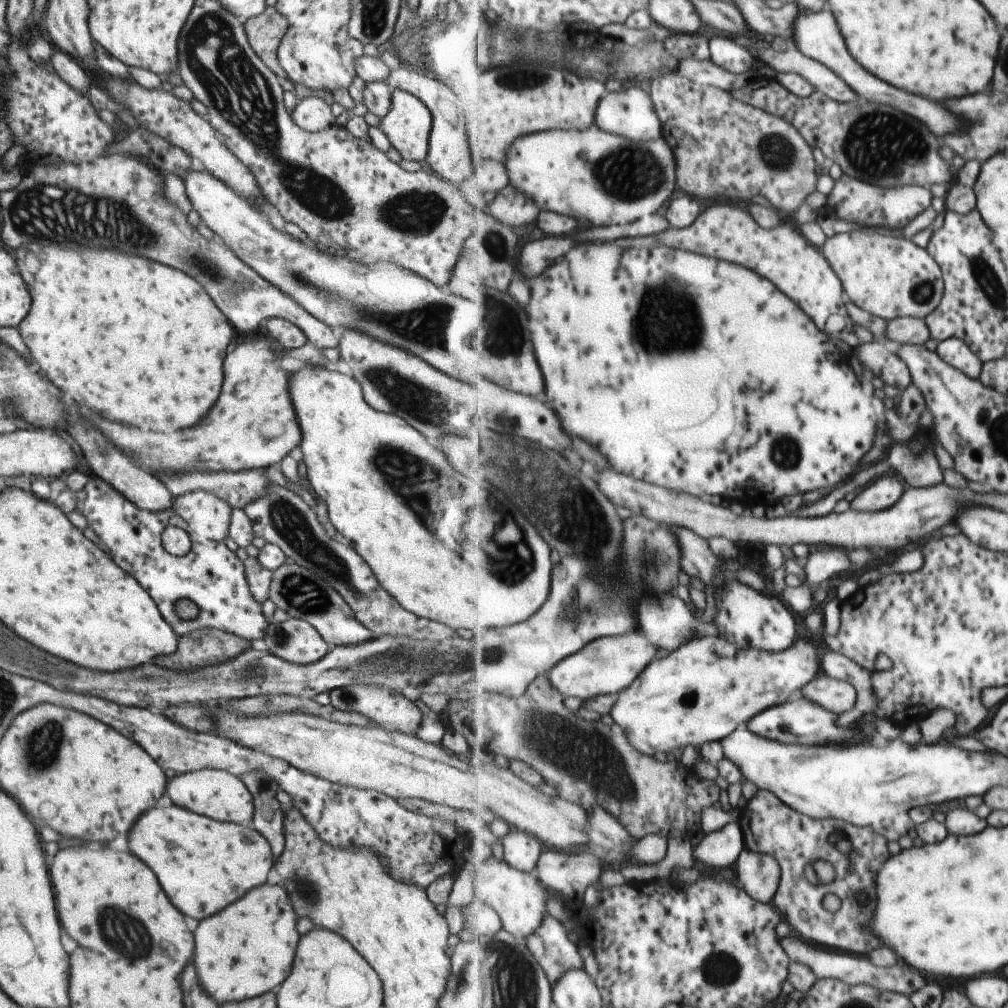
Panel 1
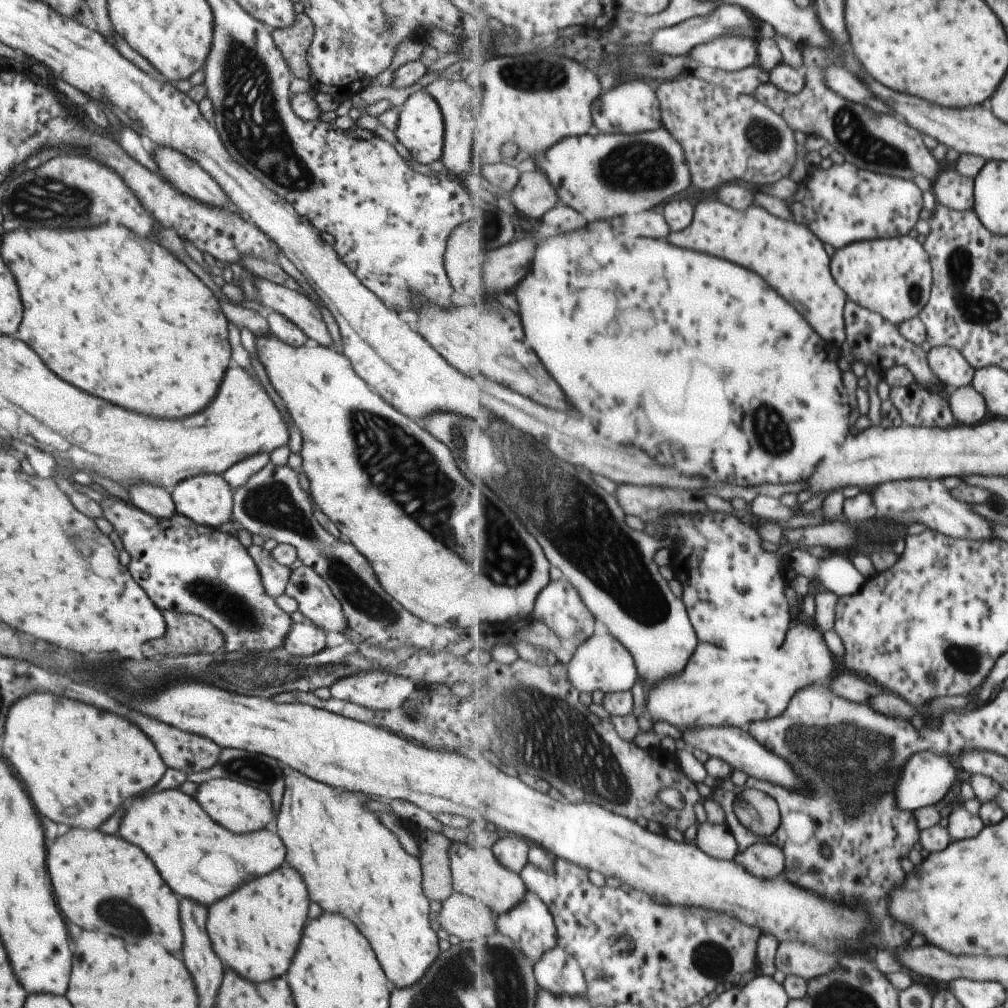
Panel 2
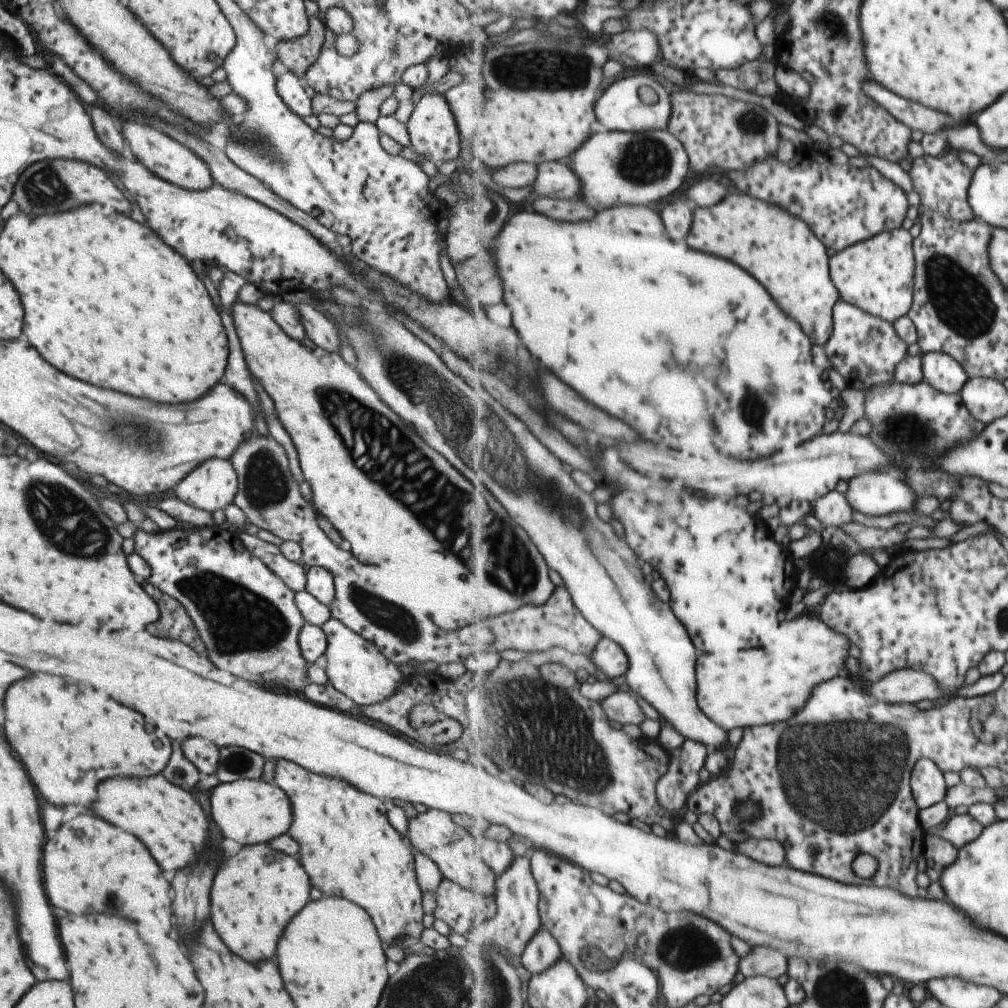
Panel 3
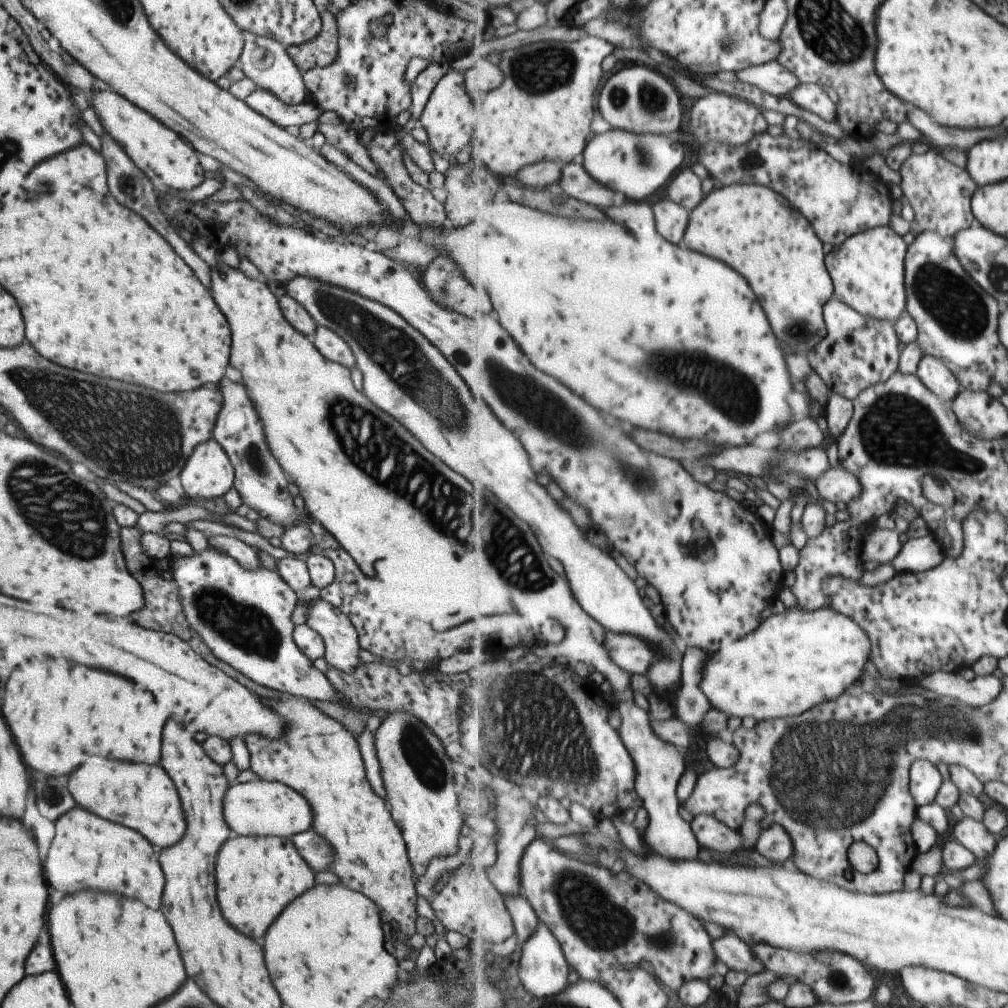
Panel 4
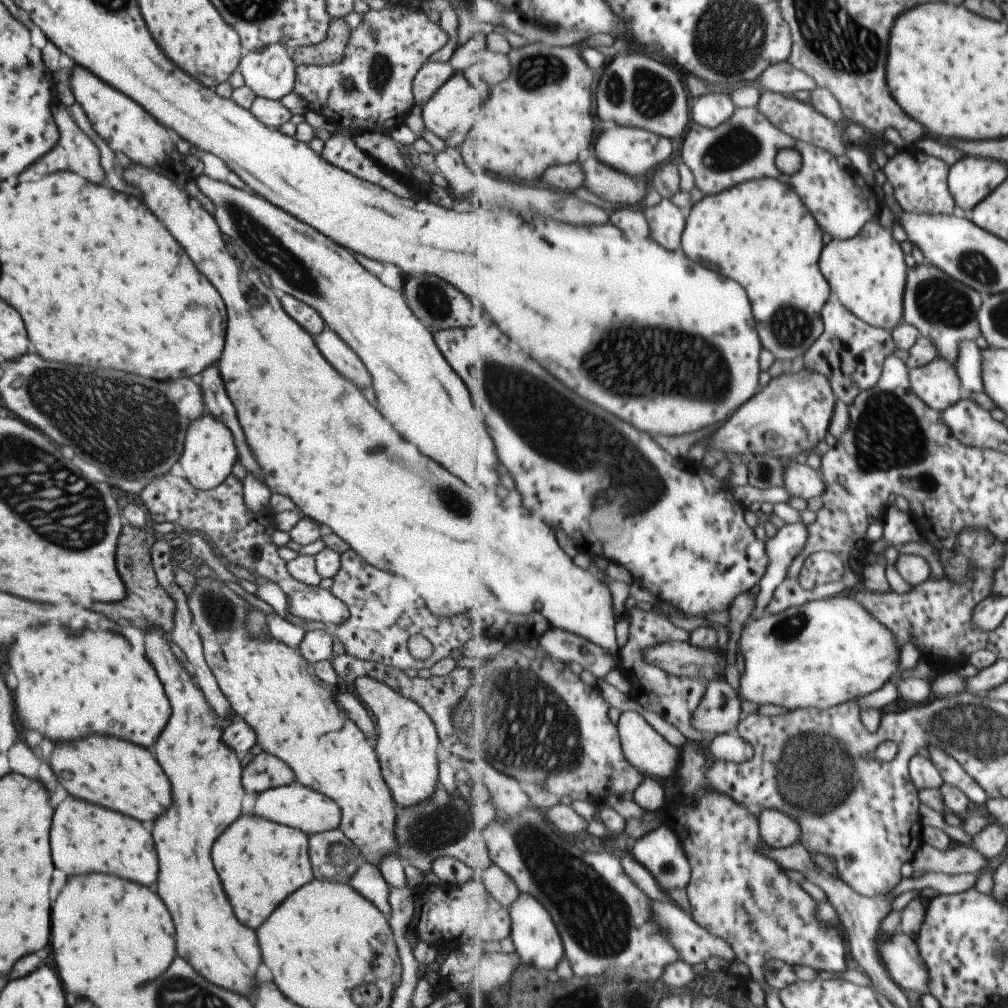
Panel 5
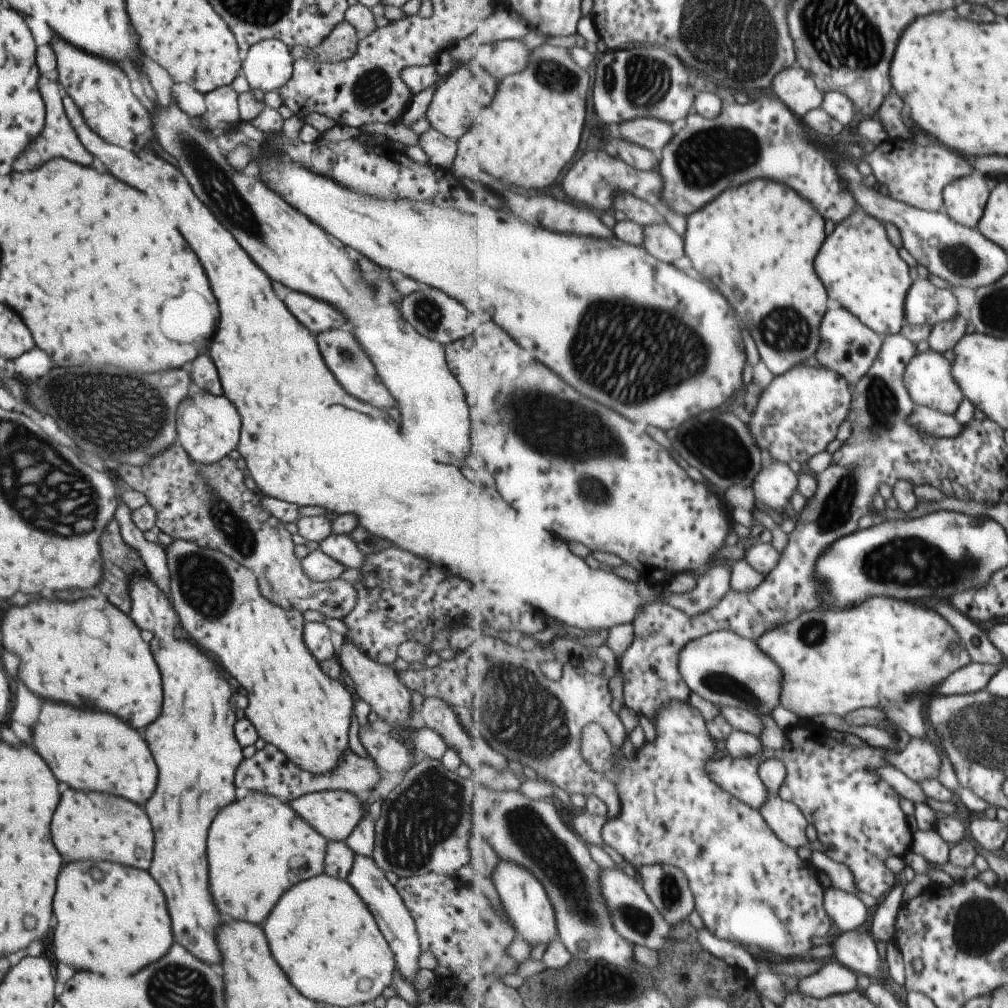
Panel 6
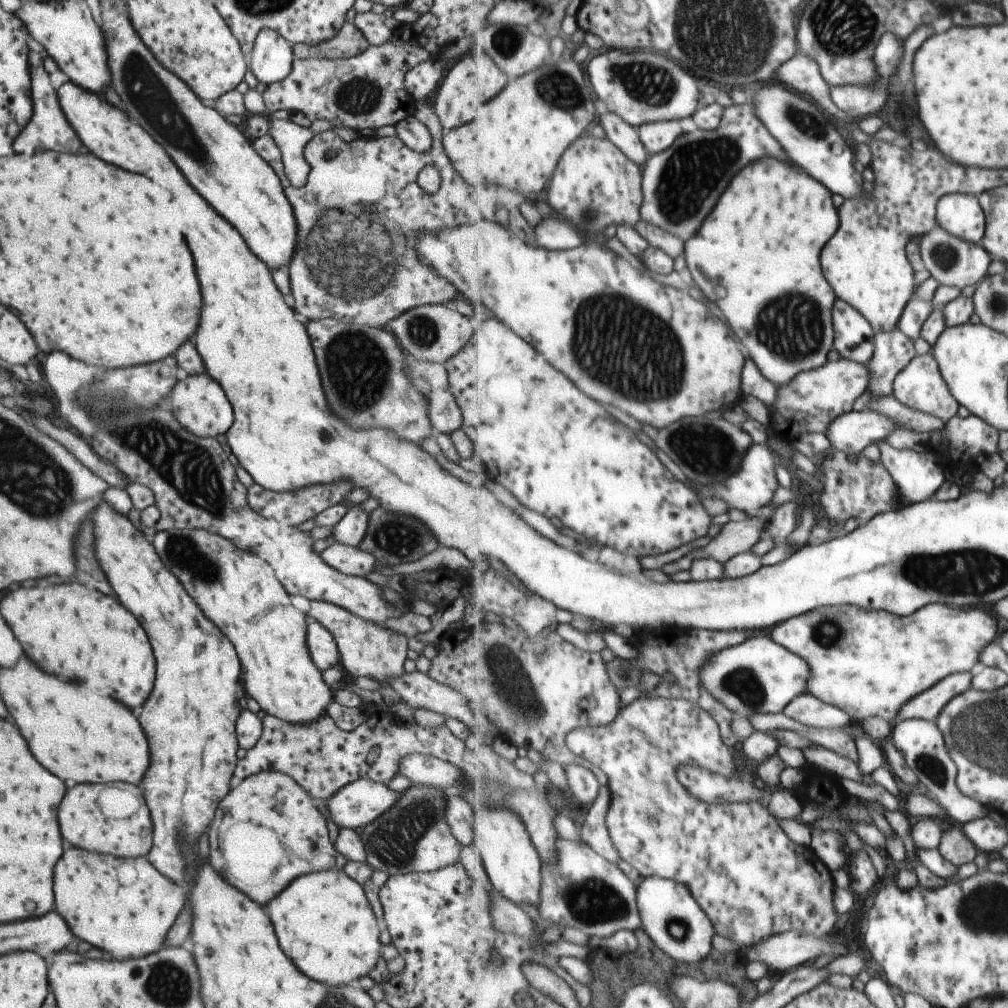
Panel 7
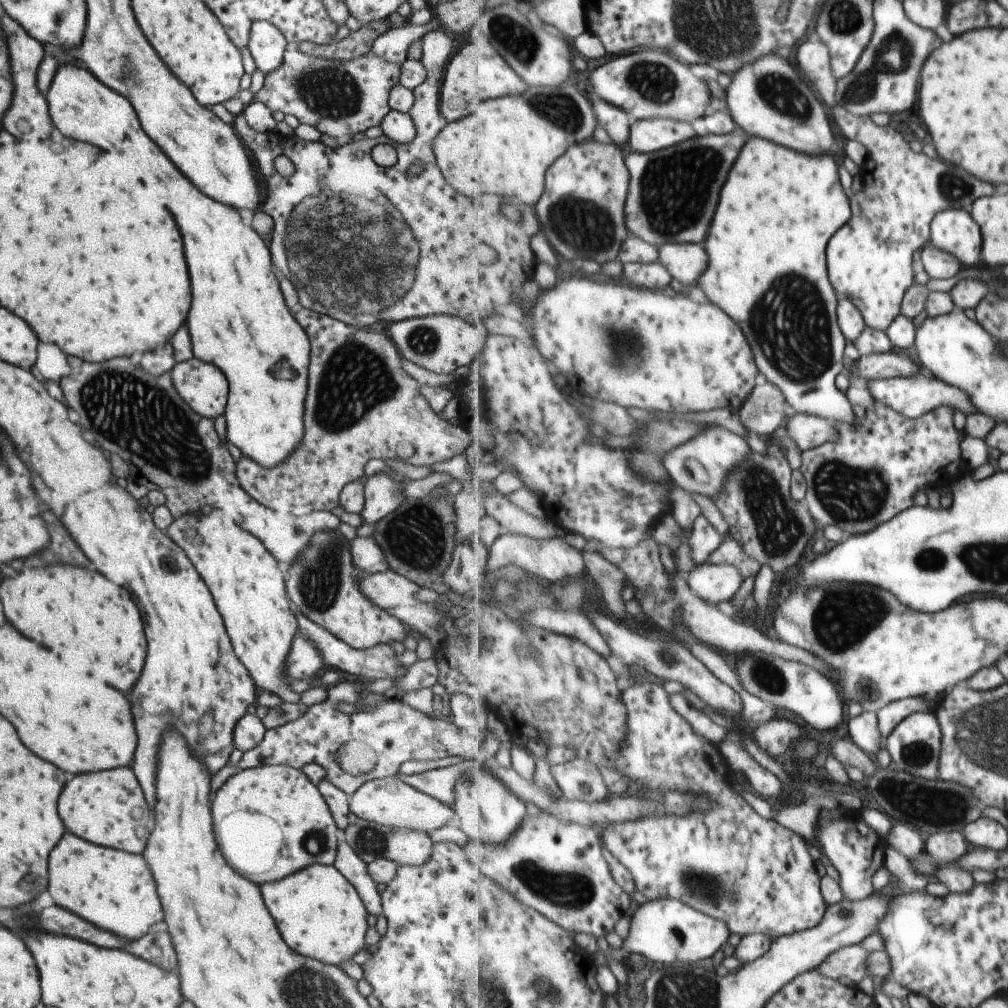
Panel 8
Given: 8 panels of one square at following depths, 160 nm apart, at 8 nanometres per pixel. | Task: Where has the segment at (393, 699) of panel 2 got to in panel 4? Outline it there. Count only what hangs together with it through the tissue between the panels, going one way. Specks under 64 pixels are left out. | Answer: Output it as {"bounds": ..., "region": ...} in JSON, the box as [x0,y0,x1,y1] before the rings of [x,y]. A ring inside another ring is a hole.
{"bounds":[304,597,361,678],"region":[[[321,597],[307,601],[304,609],[304,624],[317,631],[322,638],[322,658],[327,666],[339,669],[345,677],[353,678],[360,663],[357,651],[361,648],[349,618]]]}

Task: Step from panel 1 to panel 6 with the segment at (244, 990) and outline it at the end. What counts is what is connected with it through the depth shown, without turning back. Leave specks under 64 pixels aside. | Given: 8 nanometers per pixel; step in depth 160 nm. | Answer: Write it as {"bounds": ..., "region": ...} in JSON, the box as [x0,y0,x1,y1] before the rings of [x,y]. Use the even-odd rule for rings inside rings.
{"bounds":[207,791,328,924],"region":[[[249,791],[241,800],[221,808],[213,818],[207,832],[207,880],[221,916],[261,924],[289,886],[323,873],[328,839],[313,830],[286,802],[266,792]]]}

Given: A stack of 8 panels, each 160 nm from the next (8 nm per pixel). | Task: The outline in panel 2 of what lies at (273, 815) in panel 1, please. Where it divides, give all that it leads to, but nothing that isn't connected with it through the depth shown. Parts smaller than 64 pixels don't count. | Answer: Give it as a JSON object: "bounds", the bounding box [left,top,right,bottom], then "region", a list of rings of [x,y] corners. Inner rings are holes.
{"bounds":[186,750,283,816],"region":[[[219,750],[219,760],[213,768],[189,773],[186,780],[200,784],[209,779],[229,779],[251,784],[269,794],[274,808],[274,816],[280,807],[283,794],[281,768],[275,760],[243,750]]]}

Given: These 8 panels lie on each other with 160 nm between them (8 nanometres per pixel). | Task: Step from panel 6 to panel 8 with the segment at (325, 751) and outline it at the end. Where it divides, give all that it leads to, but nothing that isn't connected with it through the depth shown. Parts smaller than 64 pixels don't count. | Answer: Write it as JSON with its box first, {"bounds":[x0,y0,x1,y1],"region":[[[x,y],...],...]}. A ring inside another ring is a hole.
{"bounds":[165,506,301,703],"region":[[[209,506],[173,519],[165,534],[183,548],[201,580],[205,580],[223,618],[233,652],[253,676],[257,692],[267,690],[284,702],[297,703],[301,696],[289,688],[292,681],[287,680],[283,664],[298,625],[273,556],[255,536],[241,530],[223,511]]]}

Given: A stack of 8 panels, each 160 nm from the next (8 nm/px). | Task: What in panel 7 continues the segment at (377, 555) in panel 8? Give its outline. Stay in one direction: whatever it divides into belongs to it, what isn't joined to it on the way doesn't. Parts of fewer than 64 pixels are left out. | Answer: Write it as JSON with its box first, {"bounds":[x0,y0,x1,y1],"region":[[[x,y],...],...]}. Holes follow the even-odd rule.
{"bounds":[319,544,377,576],"region":[[[329,544],[327,548],[319,552],[321,560],[331,566],[337,572],[345,575],[365,576],[373,572],[377,560],[363,552],[356,546],[345,546],[345,544]]]}

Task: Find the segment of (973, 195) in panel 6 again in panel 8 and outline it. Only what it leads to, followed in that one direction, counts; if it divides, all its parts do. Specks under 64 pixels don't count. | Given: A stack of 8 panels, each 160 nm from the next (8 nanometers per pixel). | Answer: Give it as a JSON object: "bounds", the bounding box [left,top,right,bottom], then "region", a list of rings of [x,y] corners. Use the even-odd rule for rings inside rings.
{"bounds":[930,208,984,268],"region":[[[963,208],[939,212],[932,223],[930,244],[953,254],[966,268],[982,265],[984,233],[972,212]]]}

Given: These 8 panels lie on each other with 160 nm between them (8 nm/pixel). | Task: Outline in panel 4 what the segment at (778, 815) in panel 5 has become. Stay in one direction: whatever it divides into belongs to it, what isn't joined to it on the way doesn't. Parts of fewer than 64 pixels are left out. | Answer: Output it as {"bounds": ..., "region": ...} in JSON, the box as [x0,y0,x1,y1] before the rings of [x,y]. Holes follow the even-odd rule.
{"bounds":[757,823,794,864],"region":[[[773,823],[764,828],[757,842],[757,852],[771,856],[771,860],[777,860],[790,864],[794,853],[794,842],[791,835],[781,826],[781,823]]]}

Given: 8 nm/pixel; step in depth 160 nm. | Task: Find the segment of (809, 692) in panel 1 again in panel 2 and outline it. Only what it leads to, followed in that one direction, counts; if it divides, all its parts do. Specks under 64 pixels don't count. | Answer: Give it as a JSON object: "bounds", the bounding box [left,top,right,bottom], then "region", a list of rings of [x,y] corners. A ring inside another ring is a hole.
{"bounds":[829,673,883,702],"region":[[[855,673],[845,674],[833,679],[829,685],[839,696],[853,702],[867,702],[869,698],[883,692],[875,681],[867,682],[868,679],[863,678]]]}

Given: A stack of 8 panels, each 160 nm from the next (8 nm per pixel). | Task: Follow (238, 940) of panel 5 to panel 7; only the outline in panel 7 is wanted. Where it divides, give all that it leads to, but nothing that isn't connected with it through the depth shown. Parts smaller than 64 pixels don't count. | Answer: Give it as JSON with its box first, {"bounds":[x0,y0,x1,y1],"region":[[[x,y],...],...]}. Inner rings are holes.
{"bounds":[87,500,243,882],"region":[[[101,500],[87,516],[87,520],[93,526],[91,532],[99,566],[105,572],[107,582],[117,594],[119,602],[125,604],[125,608],[129,608],[133,616],[137,616],[137,620],[141,620],[141,628],[145,630],[155,656],[155,682],[151,688],[153,692],[149,692],[139,712],[139,724],[149,744],[149,766],[141,778],[143,798],[153,824],[153,846],[147,854],[147,860],[163,876],[177,882],[185,876],[185,862],[181,860],[181,854],[175,846],[177,828],[185,828],[185,836],[189,836],[189,842],[193,844],[213,818],[217,800],[221,800],[221,796],[225,796],[225,792],[229,790],[229,778],[235,760],[238,760],[235,758],[235,752],[239,748],[235,726],[239,717],[237,700],[243,696],[243,686],[239,682],[241,670],[231,642],[215,628],[211,620],[203,616],[193,598],[183,590],[181,584],[177,584],[179,580],[171,574],[171,570],[161,564],[149,540],[135,530],[128,518],[115,512],[107,502]]]}

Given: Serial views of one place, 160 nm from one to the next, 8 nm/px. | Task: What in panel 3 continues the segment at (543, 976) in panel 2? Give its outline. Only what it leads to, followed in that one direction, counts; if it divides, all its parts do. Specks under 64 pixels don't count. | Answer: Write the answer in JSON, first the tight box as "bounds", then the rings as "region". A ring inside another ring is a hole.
{"bounds":[521,927,563,975],"region":[[[544,927],[527,943],[521,962],[531,975],[543,972],[563,959],[559,941]]]}

